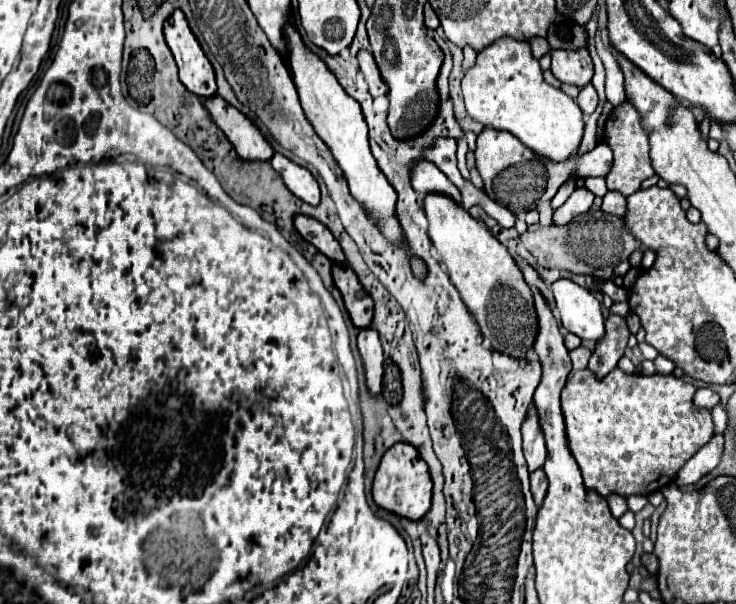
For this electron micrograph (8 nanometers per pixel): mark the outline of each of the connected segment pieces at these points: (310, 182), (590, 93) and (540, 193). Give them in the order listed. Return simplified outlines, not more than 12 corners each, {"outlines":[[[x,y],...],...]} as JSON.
{"outlines":[[[275,152],[271,166],[303,202],[319,204],[319,184],[307,168]],[[593,84],[581,88],[577,104],[585,114],[593,114],[599,96]],[[483,128],[475,162],[485,192],[519,214],[571,176],[609,174],[605,142],[569,162],[535,156]]]}

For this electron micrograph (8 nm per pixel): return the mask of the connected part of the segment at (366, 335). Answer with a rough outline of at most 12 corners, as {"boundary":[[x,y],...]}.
{"boundary":[[375,328],[357,338],[367,386],[381,392],[383,348]]}

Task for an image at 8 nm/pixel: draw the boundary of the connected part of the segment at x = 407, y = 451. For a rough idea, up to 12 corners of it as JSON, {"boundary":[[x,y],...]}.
{"boundary":[[393,444],[373,480],[377,506],[419,520],[431,476],[417,448]]}

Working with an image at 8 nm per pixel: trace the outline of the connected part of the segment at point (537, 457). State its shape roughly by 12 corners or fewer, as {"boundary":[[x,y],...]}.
{"boundary":[[535,404],[521,426],[523,452],[529,470],[543,466],[545,434]]}

